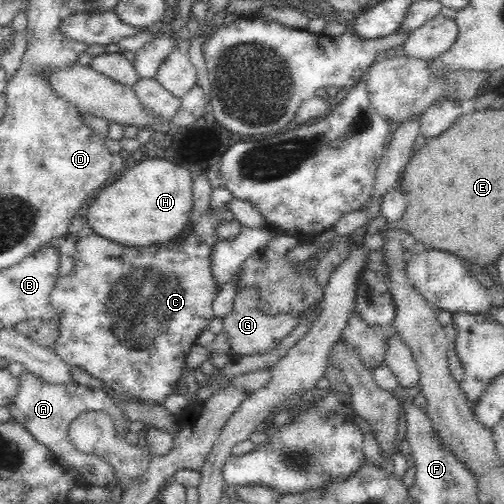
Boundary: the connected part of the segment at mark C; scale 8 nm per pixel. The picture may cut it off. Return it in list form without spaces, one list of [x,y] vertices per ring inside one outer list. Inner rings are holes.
[[[210,210],[210,212],[207,211],[200,218],[200,222],[194,225],[194,228],[190,232],[184,232],[183,240],[175,239],[171,240],[170,243],[150,244],[144,247],[124,246],[96,234],[92,234],[88,238],[82,238],[82,242],[78,244],[78,252],[76,252],[76,262],[74,261],[73,269],[68,276],[58,279],[49,298],[54,310],[59,314],[59,319],[57,320],[59,324],[59,336],[53,347],[58,356],[66,364],[79,366],[88,372],[90,376],[99,378],[107,388],[115,390],[120,396],[135,398],[136,400],[147,400],[154,404],[163,404],[164,398],[168,394],[172,394],[172,390],[176,388],[176,380],[180,378],[182,369],[185,368],[184,358],[186,358],[188,350],[196,342],[196,336],[203,330],[208,329],[208,324],[215,317],[213,313],[213,301],[217,294],[217,285],[214,277],[212,277],[212,273],[210,273],[210,250],[216,244],[216,240],[219,240],[218,235],[216,235],[218,224],[224,221],[233,221],[234,218],[233,213],[228,210]]]

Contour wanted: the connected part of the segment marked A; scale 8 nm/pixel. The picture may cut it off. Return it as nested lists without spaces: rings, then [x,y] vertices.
[[[26,370],[18,377],[18,380],[16,396],[9,404],[11,418],[23,424],[24,428],[27,428],[28,432],[40,444],[45,444],[51,452],[56,454],[56,457],[62,459],[64,464],[69,464],[80,472],[89,485],[109,486],[112,483],[112,478],[114,478],[112,467],[96,456],[78,451],[70,440],[69,426],[73,420],[83,415],[84,412],[104,409],[112,417],[118,432],[117,436],[124,437],[129,431],[130,422],[124,411],[114,405],[102,389],[78,385],[77,383],[69,385],[50,384]]]

